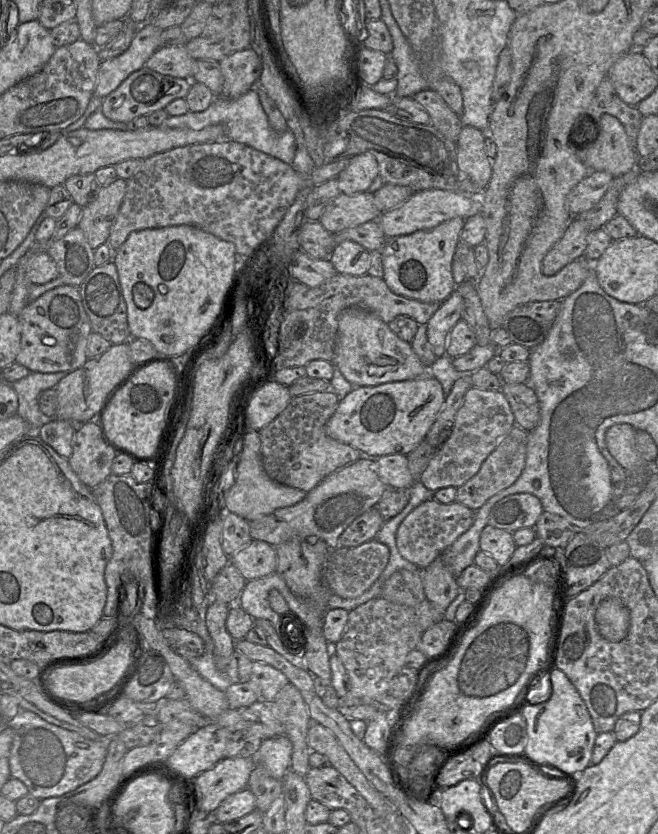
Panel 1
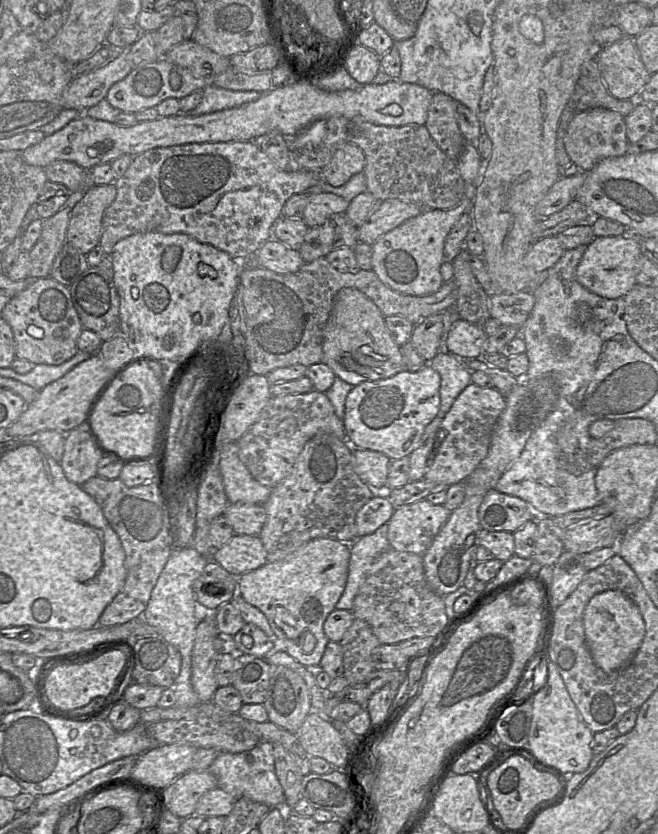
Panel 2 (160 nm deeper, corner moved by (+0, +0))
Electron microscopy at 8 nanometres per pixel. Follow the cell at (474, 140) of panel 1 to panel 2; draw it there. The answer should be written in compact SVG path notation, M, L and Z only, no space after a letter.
M465 141L463 149L455 161L465 182L465 196L459 205L445 210L423 209L419 215L387 232L372 245L372 270L385 285L397 292L425 296L438 291L444 283L440 267L444 262L445 239L461 215L470 213L476 189L483 177L485 163L479 154L476 143Z

